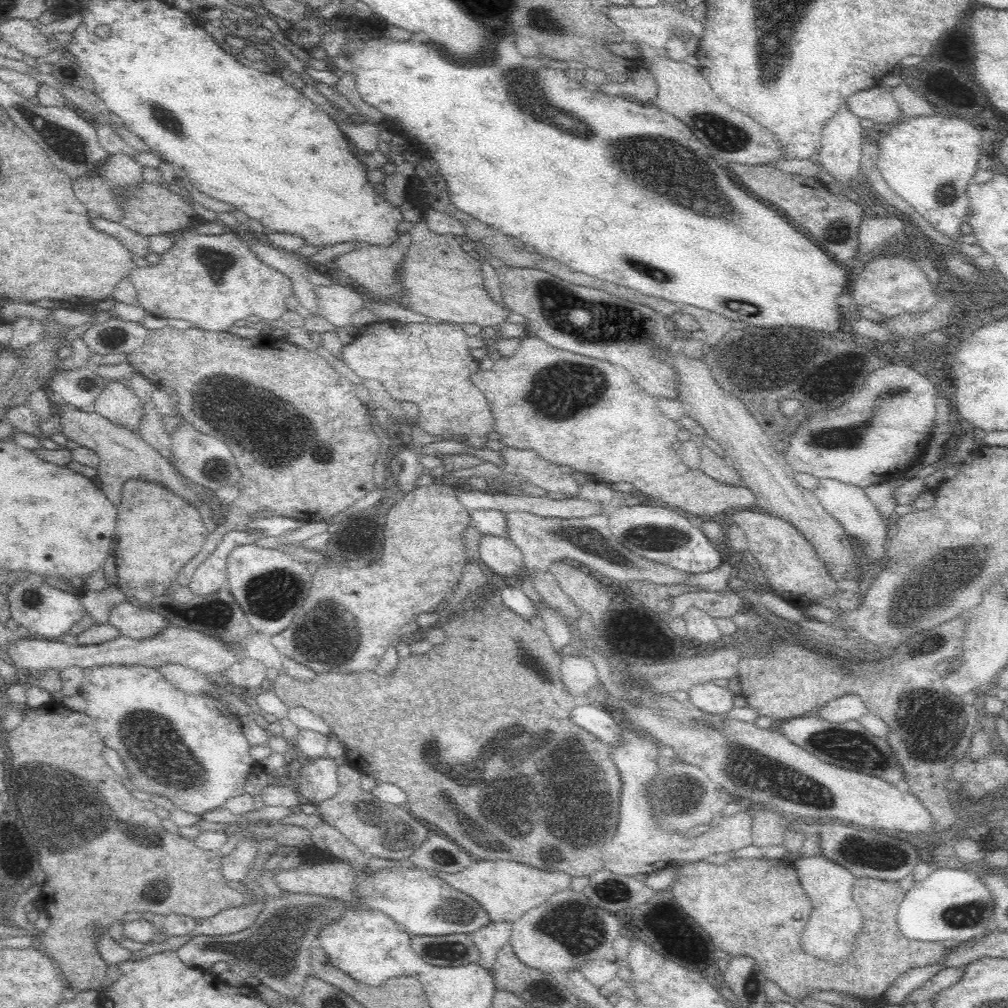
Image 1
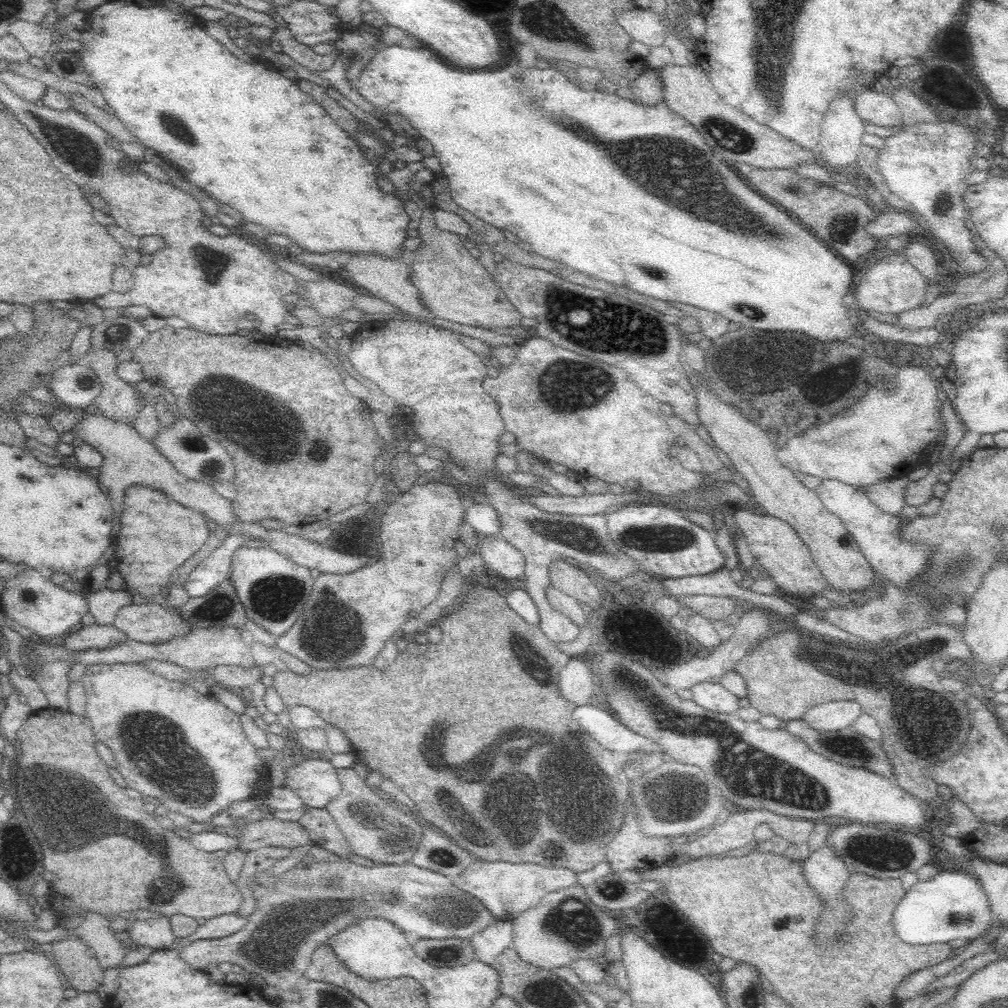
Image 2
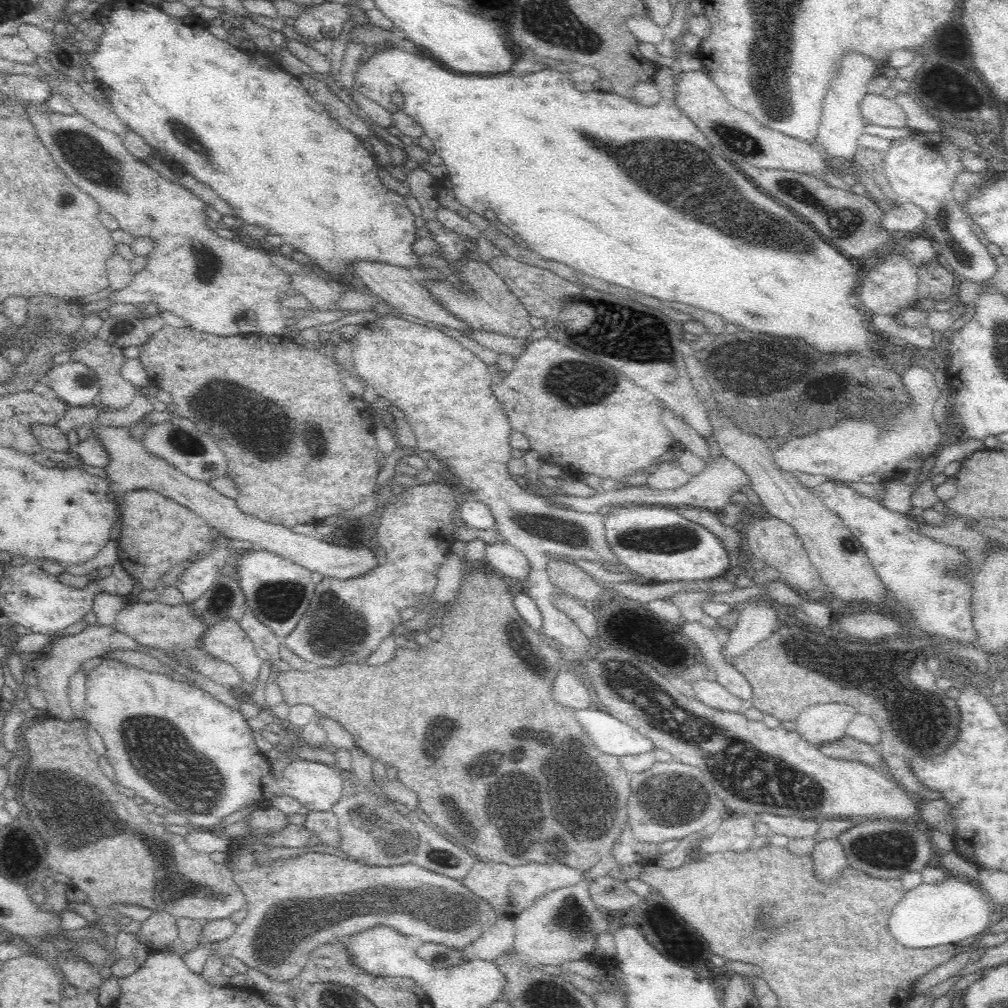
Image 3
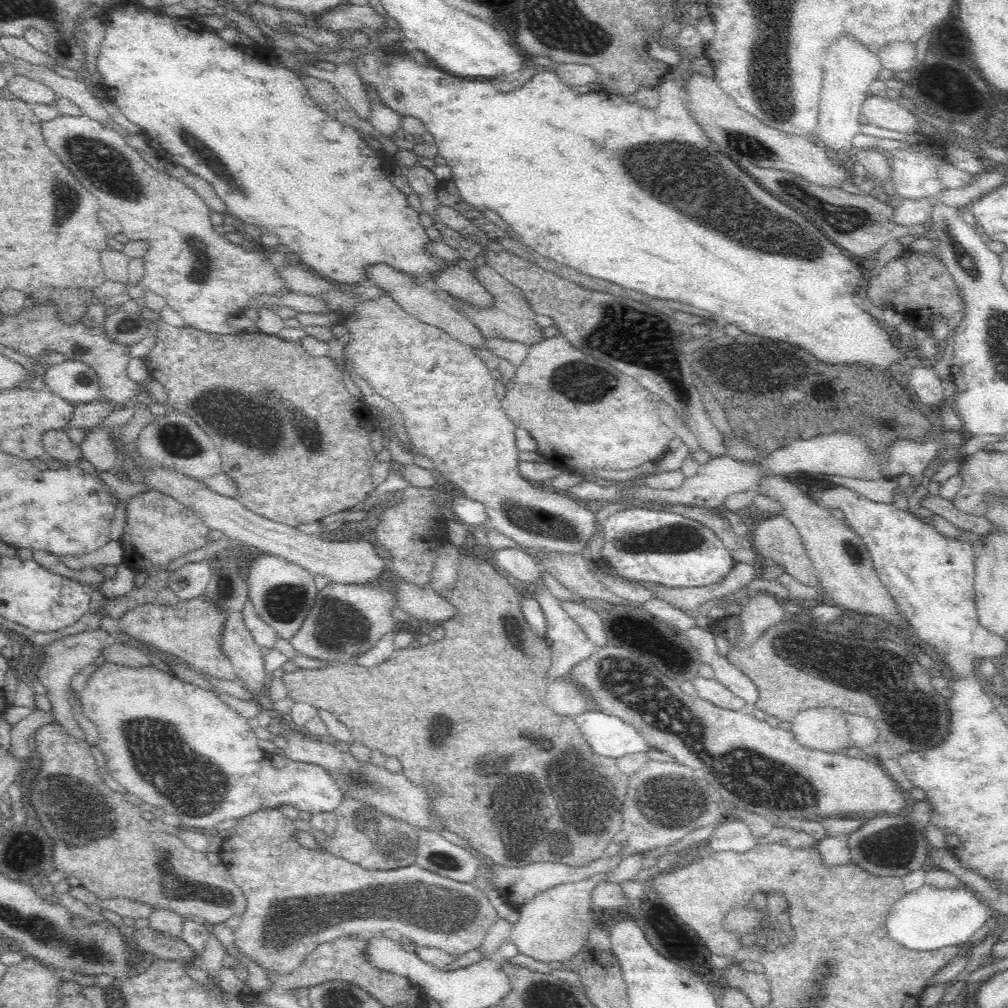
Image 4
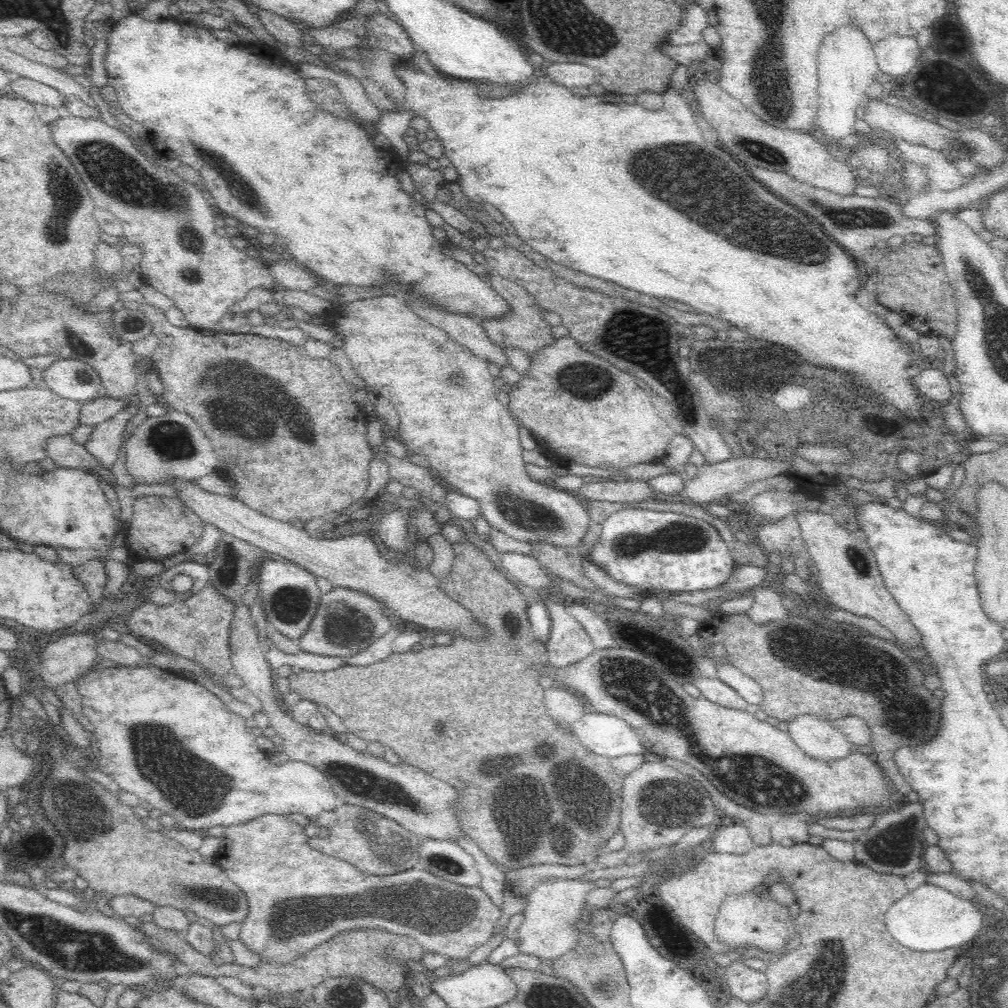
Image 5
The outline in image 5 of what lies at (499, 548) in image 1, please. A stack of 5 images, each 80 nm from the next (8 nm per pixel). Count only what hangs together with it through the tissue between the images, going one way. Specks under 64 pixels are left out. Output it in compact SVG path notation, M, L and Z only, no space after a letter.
M513 551L499 554L498 567L502 567L505 574L509 574L516 582L530 586L546 594L549 586L548 573L533 555L525 555Z

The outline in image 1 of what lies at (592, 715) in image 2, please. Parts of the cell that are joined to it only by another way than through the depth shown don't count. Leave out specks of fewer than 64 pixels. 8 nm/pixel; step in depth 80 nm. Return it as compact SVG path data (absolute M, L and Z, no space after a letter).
M579 702L575 706L576 708L570 712L570 718L572 718L571 721L574 724L592 732L594 737L604 740L610 746L620 742L620 738L622 738L620 726L610 718L608 712L604 712L604 708L598 708L583 702Z

